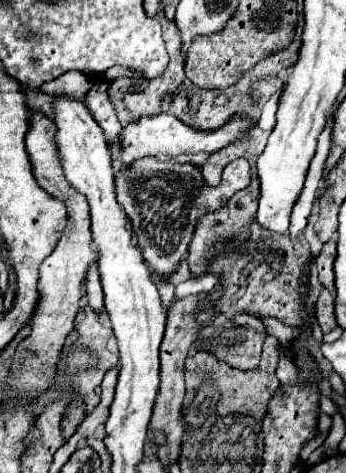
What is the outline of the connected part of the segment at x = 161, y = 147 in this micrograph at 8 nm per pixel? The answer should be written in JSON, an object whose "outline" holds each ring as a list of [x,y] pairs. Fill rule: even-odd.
{"outline":[[[158,113],[158,115],[144,115],[138,121],[128,123],[120,135],[118,141],[122,145],[122,155],[120,161],[123,166],[128,166],[134,159],[146,157],[146,155],[154,155],[154,157],[176,157],[176,155],[194,155],[194,153],[218,153],[220,149],[236,143],[238,139],[242,139],[244,135],[248,135],[248,131],[254,127],[254,121],[248,115],[240,115],[236,113],[230,121],[226,121],[222,127],[218,129],[194,129],[186,123],[182,123],[178,117],[168,115],[168,113]]]}

